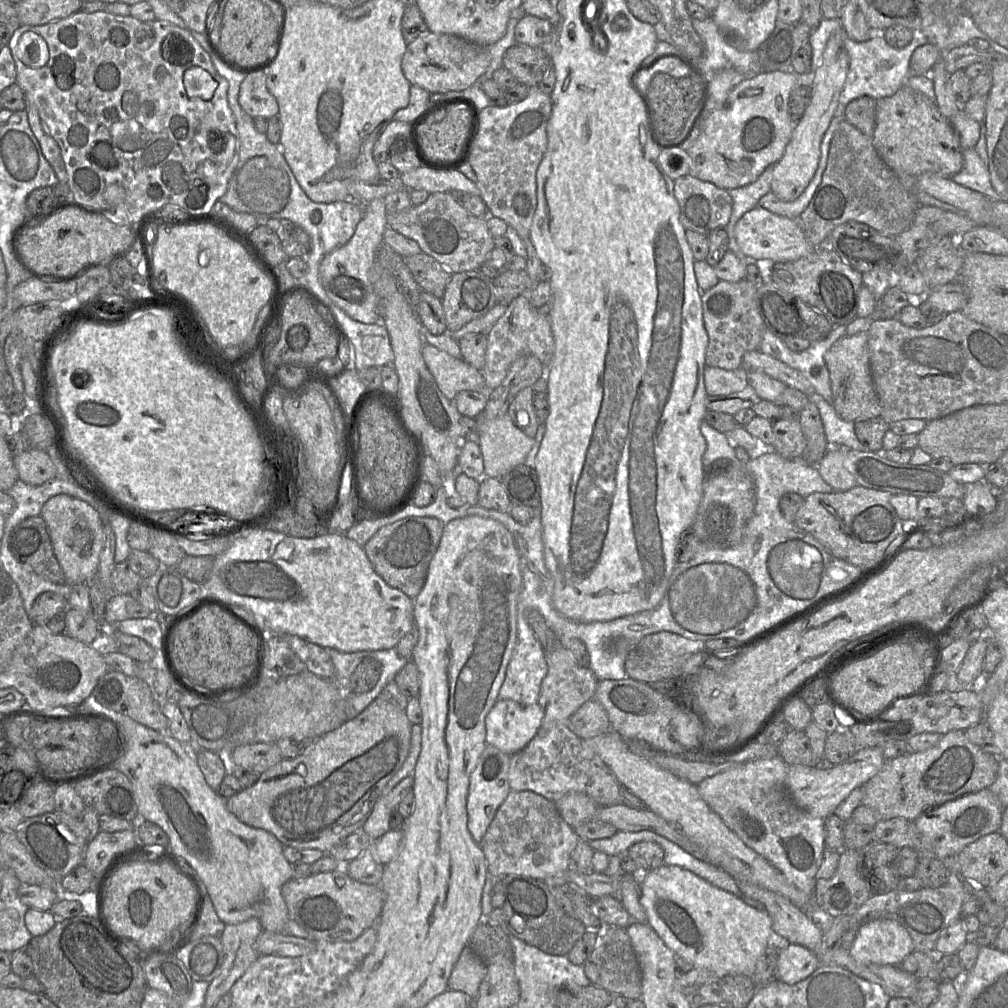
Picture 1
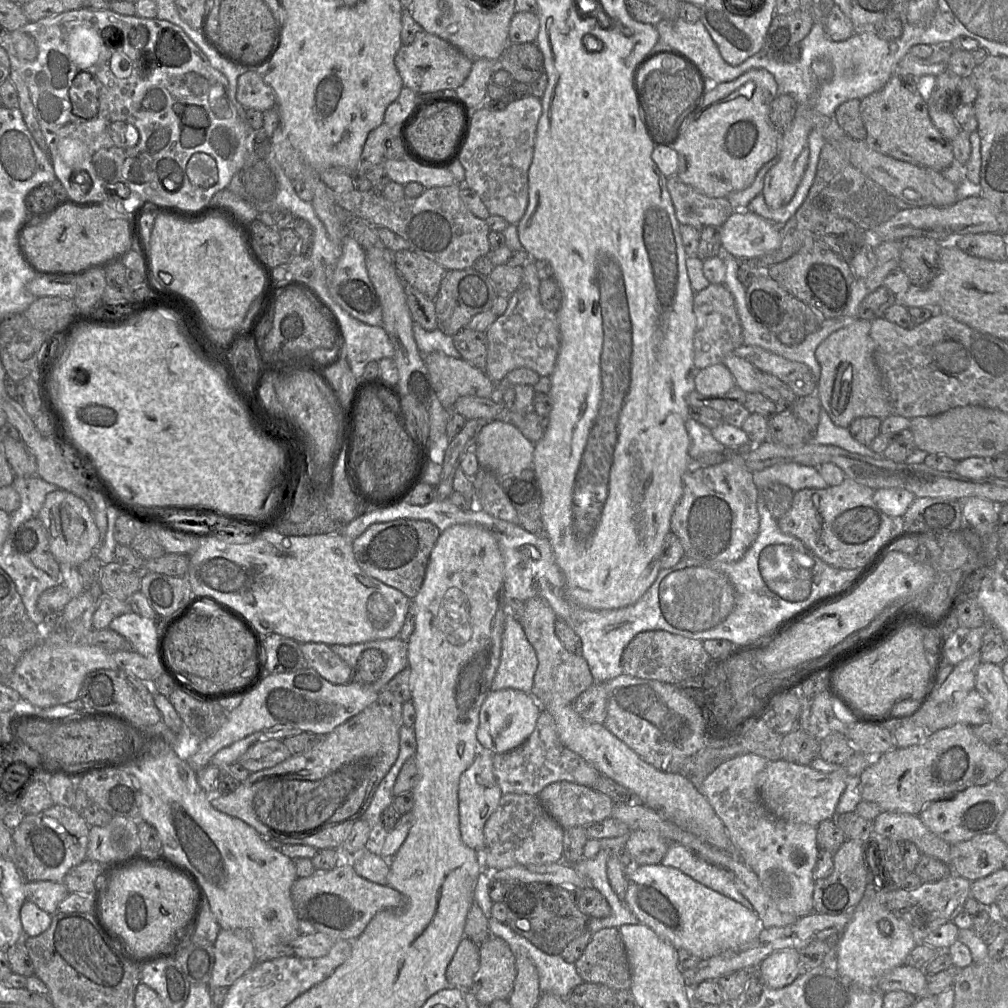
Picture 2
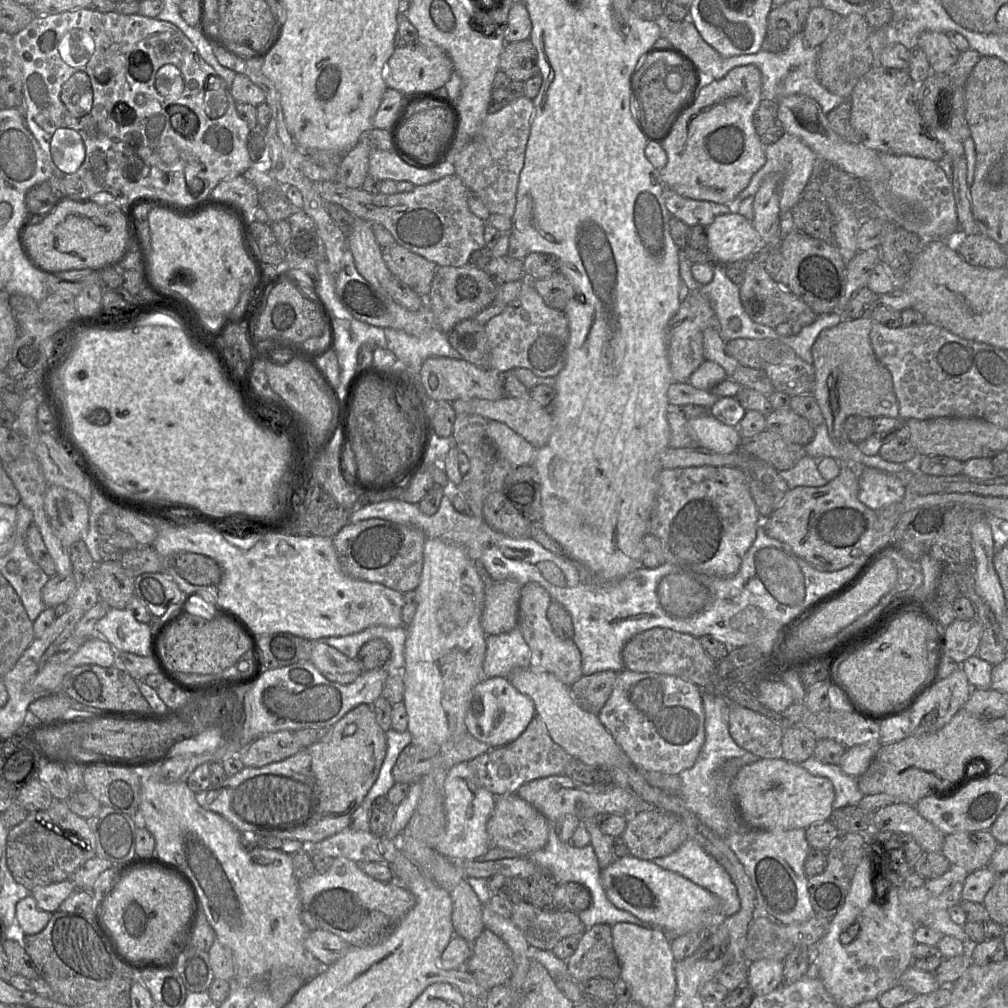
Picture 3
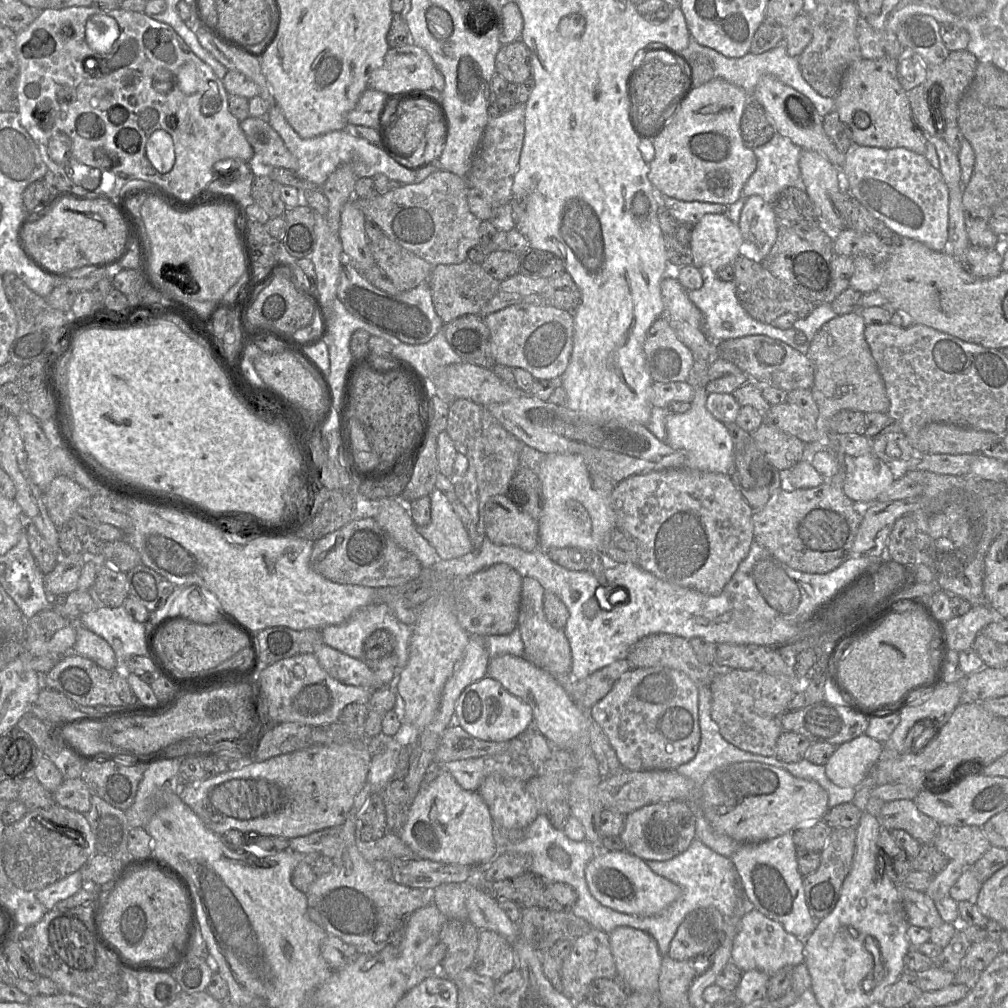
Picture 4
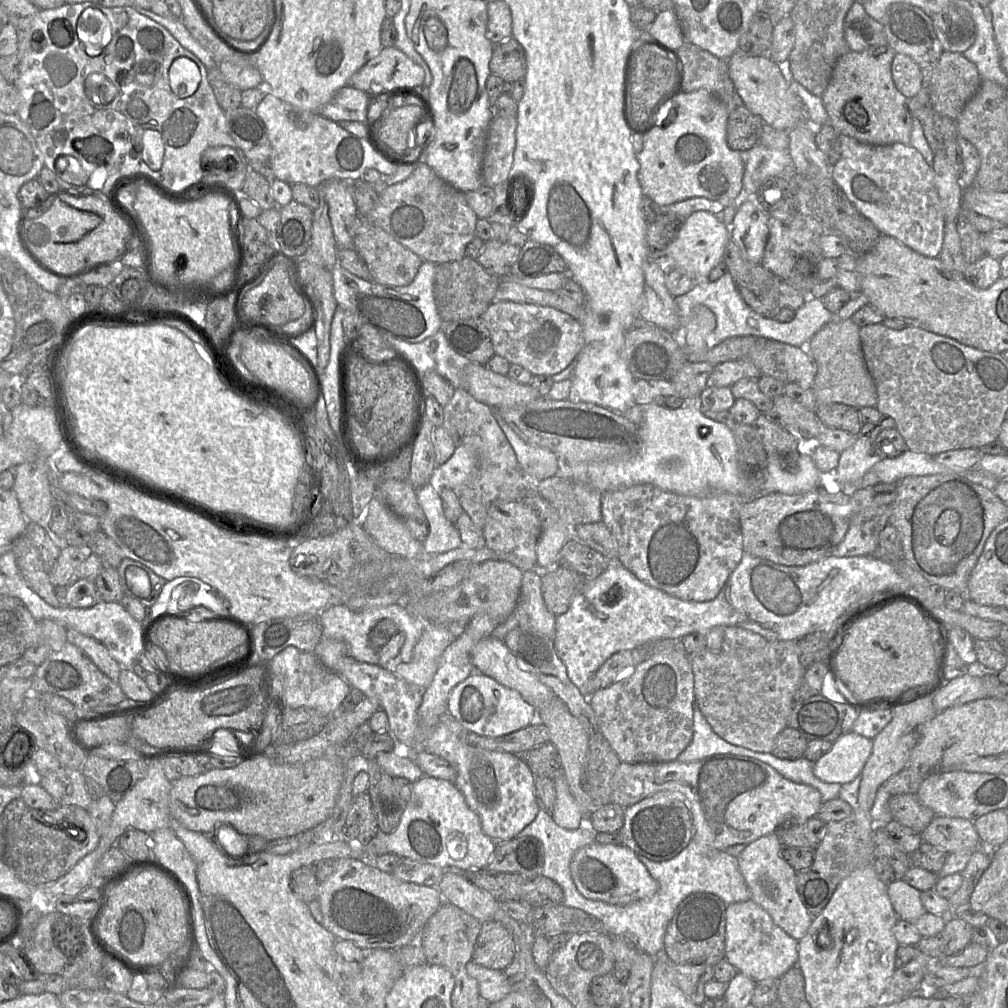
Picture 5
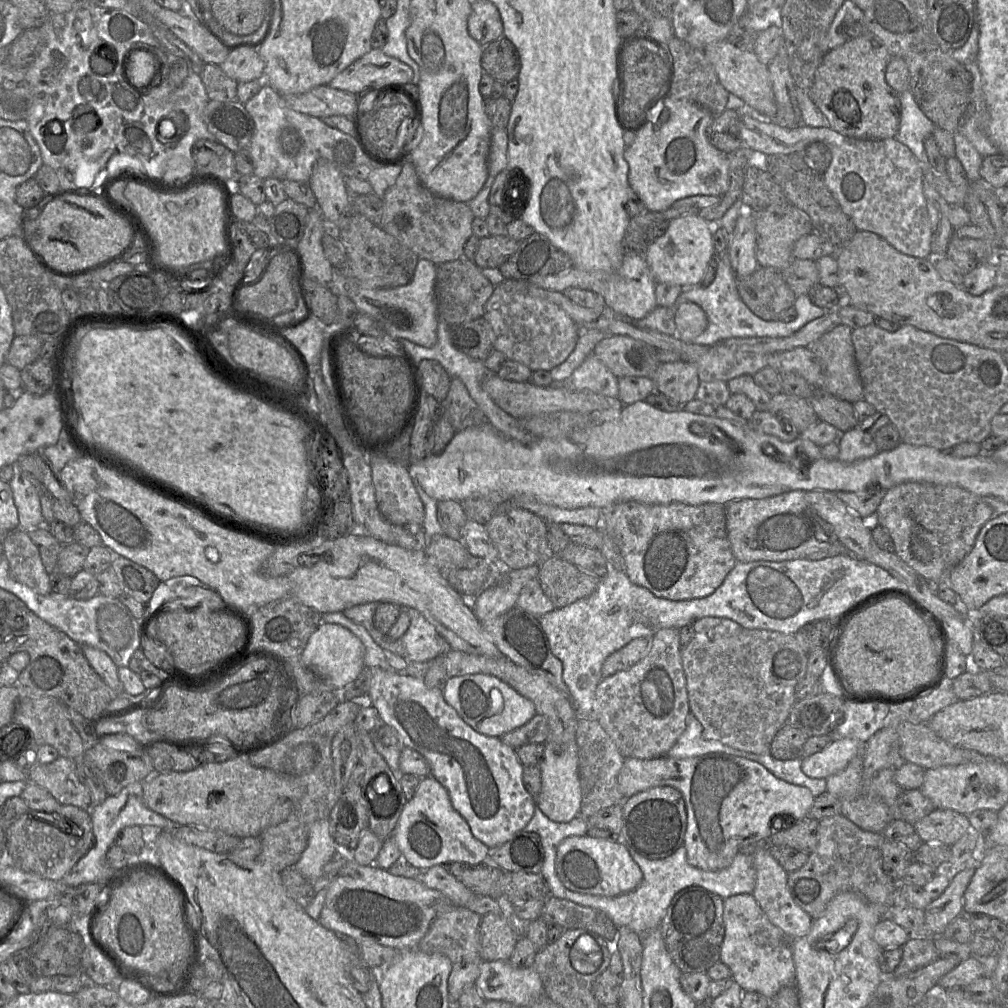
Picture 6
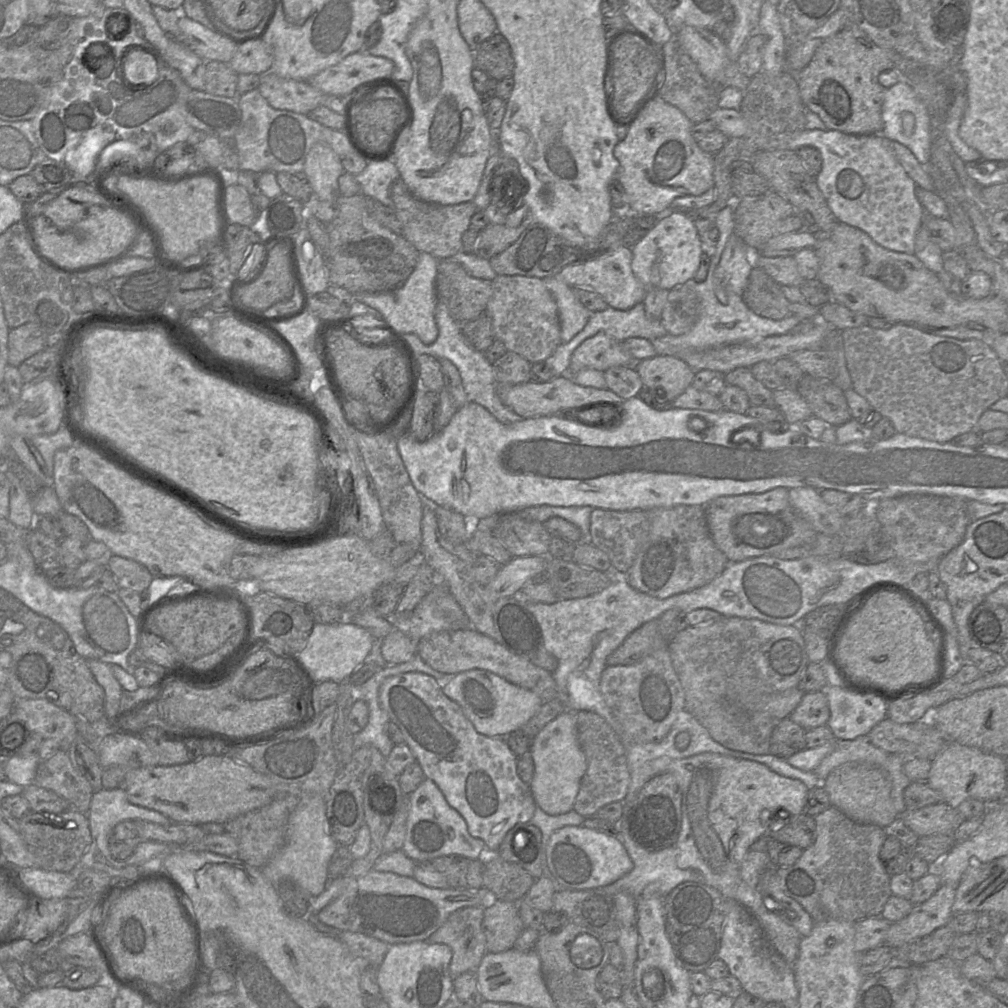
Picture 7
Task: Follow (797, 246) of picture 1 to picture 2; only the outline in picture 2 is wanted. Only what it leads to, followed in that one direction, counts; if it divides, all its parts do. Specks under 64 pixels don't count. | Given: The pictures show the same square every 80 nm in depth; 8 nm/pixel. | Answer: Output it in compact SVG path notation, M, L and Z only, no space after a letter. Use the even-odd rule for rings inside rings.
M750 211L732 213L719 227L722 248L739 260L772 253L781 245L780 226Z

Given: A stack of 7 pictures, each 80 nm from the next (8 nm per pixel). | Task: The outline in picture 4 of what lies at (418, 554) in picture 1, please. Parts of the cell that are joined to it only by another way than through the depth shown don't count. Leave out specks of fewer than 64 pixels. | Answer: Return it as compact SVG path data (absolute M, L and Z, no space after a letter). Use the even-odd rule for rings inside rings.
M374 518L352 520L341 529L314 541L311 567L332 582L372 588L411 582L422 570L417 558L397 544Z

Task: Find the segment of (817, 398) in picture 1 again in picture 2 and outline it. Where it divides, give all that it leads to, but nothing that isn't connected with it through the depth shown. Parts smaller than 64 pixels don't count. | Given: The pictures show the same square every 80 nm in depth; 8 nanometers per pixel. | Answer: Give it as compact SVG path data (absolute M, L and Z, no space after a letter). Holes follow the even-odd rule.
M822 407L818 427L814 432L812 442L837 446L849 452L876 459L883 458L882 454L873 452L869 447L856 441L848 428L836 426Z

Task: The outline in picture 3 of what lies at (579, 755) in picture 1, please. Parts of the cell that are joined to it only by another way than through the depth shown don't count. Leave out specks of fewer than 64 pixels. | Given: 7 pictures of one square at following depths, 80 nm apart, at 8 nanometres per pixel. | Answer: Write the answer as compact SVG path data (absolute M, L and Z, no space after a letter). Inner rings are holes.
M535 716L526 730L513 742L480 755L470 761L480 785L496 797L515 794L525 783L548 776L564 775L567 764L572 757L550 737L544 722Z

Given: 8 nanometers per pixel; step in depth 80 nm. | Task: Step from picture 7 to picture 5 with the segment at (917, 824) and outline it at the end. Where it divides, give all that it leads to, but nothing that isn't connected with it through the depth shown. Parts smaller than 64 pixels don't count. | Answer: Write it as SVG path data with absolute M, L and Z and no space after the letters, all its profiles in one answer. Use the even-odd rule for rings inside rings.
M935 815L921 836L924 842L948 853L975 851L982 847L973 822L959 817Z

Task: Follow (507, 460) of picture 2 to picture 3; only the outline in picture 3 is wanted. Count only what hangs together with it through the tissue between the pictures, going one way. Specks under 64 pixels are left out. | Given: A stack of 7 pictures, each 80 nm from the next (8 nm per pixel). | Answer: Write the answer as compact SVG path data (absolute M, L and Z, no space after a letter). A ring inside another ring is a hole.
M488 421L486 434L499 456L512 467L533 462L536 448L506 424Z

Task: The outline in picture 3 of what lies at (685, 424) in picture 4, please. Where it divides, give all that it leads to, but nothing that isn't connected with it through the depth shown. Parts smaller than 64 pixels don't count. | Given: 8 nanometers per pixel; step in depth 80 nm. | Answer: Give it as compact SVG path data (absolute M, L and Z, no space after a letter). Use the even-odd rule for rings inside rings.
M710 413L688 419L687 431L693 445L719 454L729 454L738 450L743 440L738 427L725 425Z

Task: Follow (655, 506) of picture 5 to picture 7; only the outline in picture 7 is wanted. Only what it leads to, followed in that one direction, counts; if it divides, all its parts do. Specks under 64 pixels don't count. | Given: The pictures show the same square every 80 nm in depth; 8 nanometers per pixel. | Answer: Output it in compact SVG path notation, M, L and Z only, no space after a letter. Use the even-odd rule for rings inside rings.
M675 506L648 512L651 522L649 535L625 574L627 582L635 590L666 599L708 584L730 563L710 535L704 506Z

